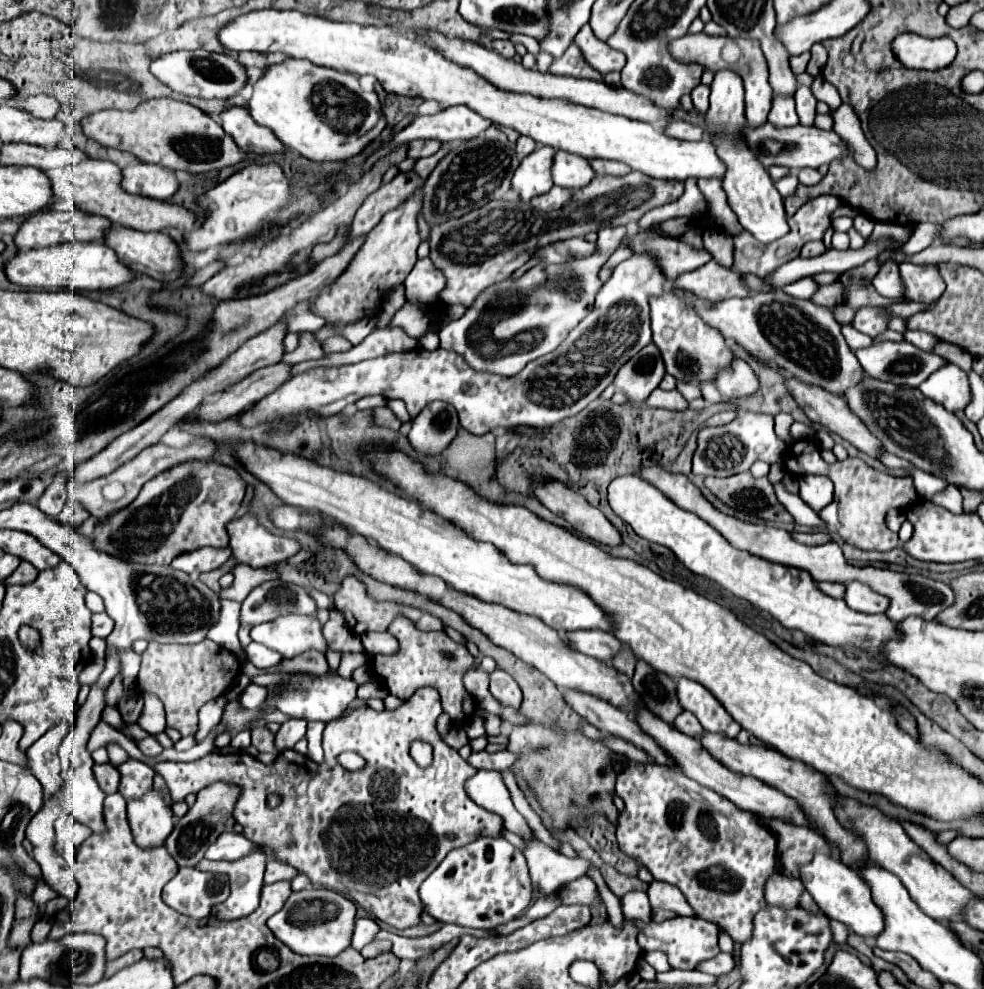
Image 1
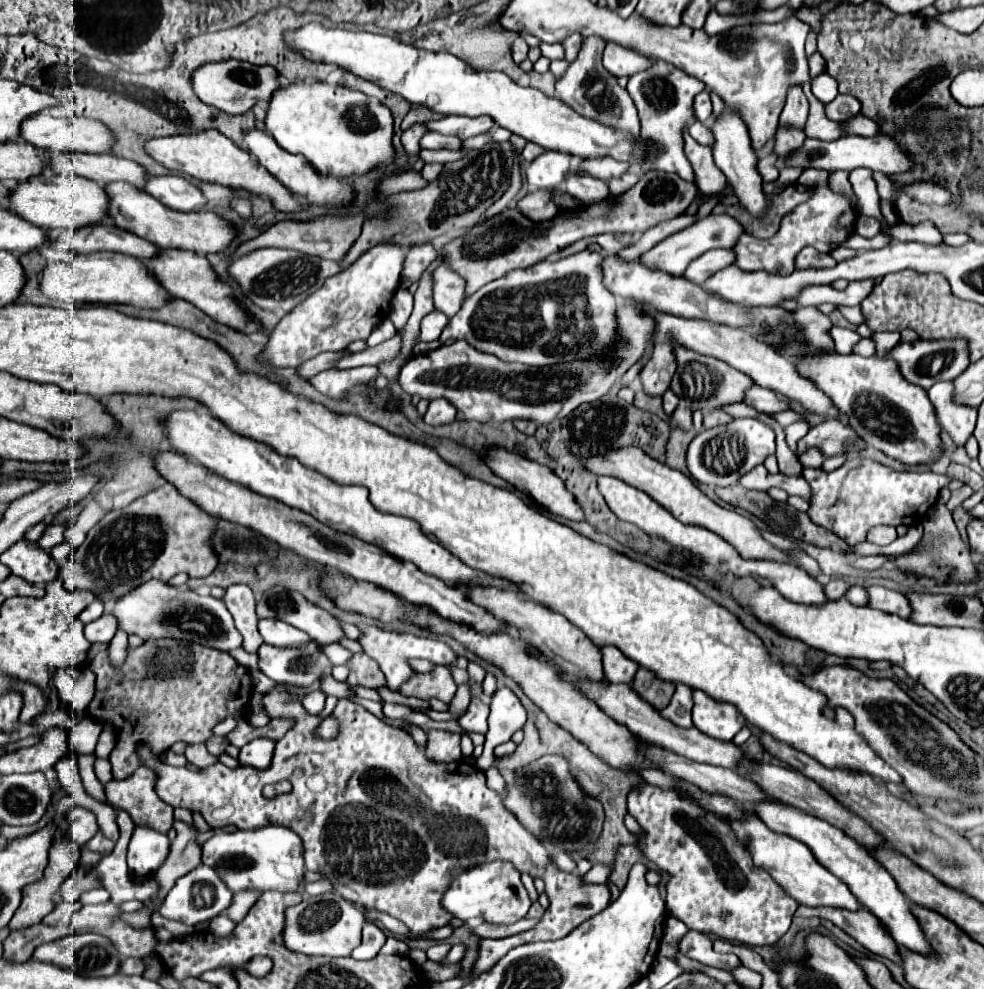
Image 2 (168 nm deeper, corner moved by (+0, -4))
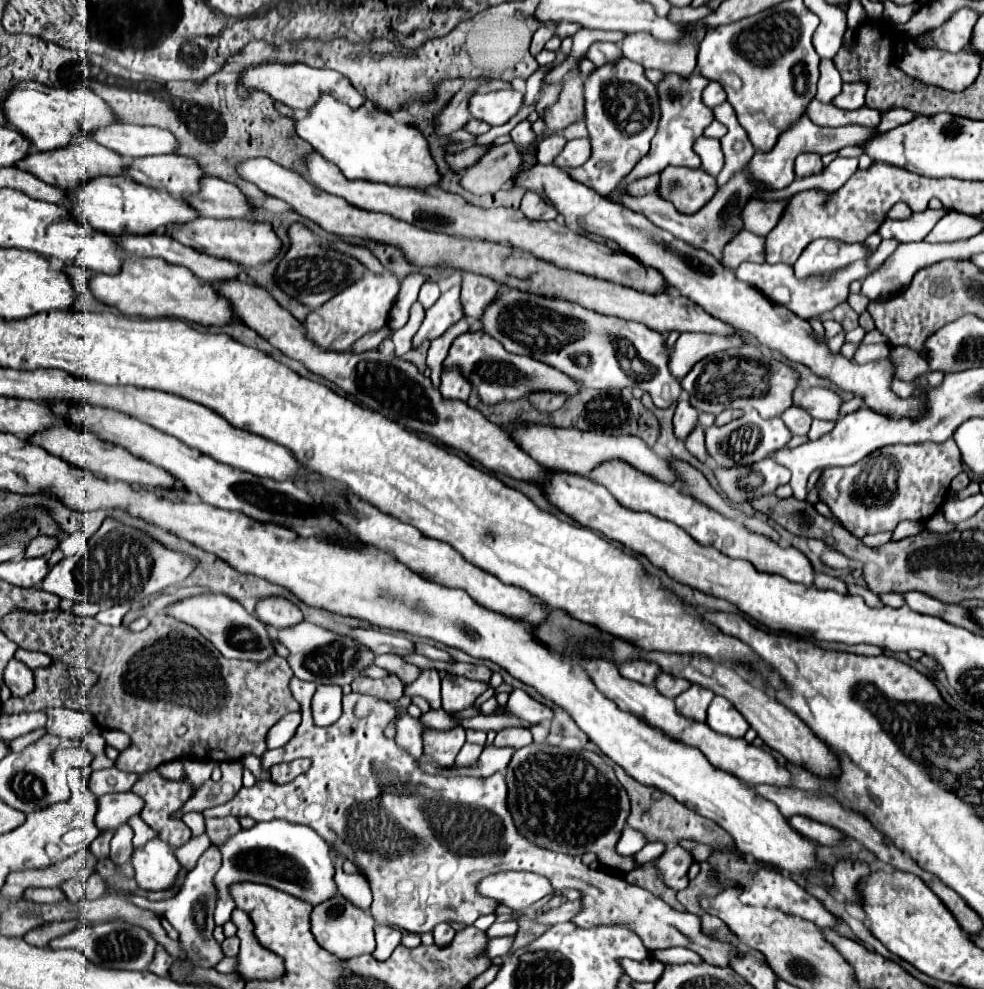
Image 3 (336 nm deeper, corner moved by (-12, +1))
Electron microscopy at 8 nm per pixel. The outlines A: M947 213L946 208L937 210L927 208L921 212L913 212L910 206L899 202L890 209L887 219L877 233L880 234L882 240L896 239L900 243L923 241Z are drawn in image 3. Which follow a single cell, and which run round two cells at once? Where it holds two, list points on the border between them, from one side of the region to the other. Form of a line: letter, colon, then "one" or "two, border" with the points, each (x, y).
A: two, border (913, 212), (911, 215), (903, 218), (887, 218)

